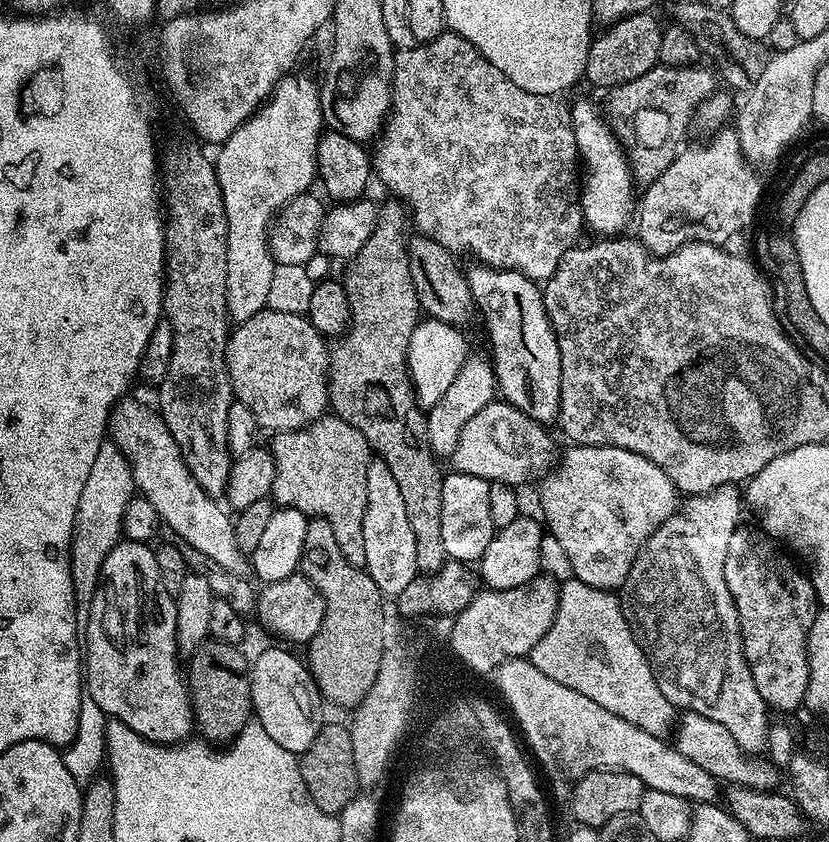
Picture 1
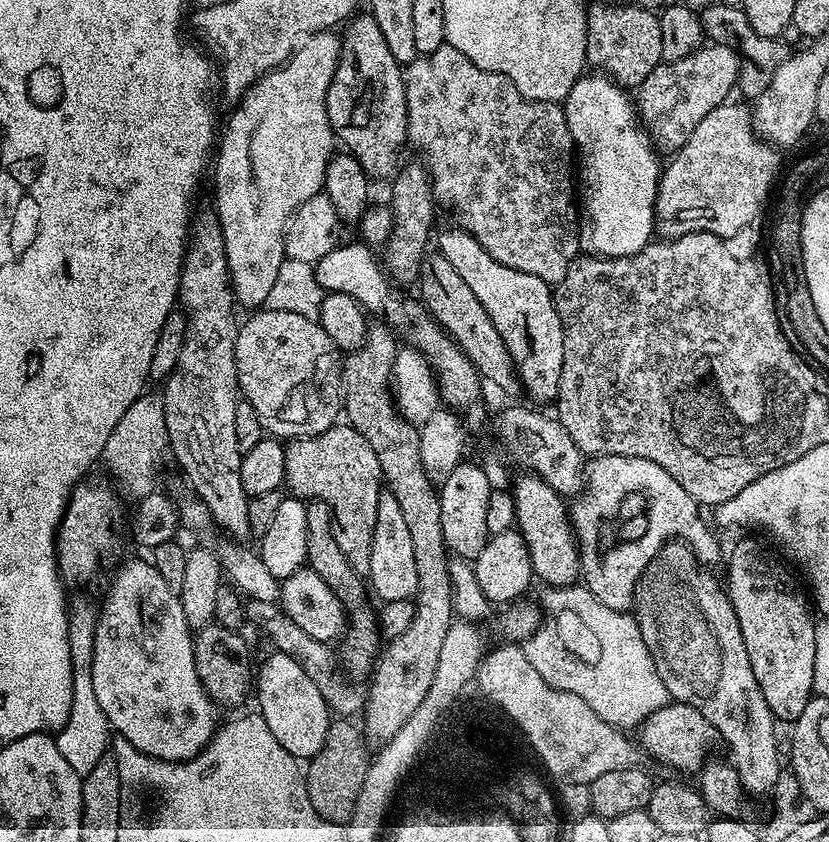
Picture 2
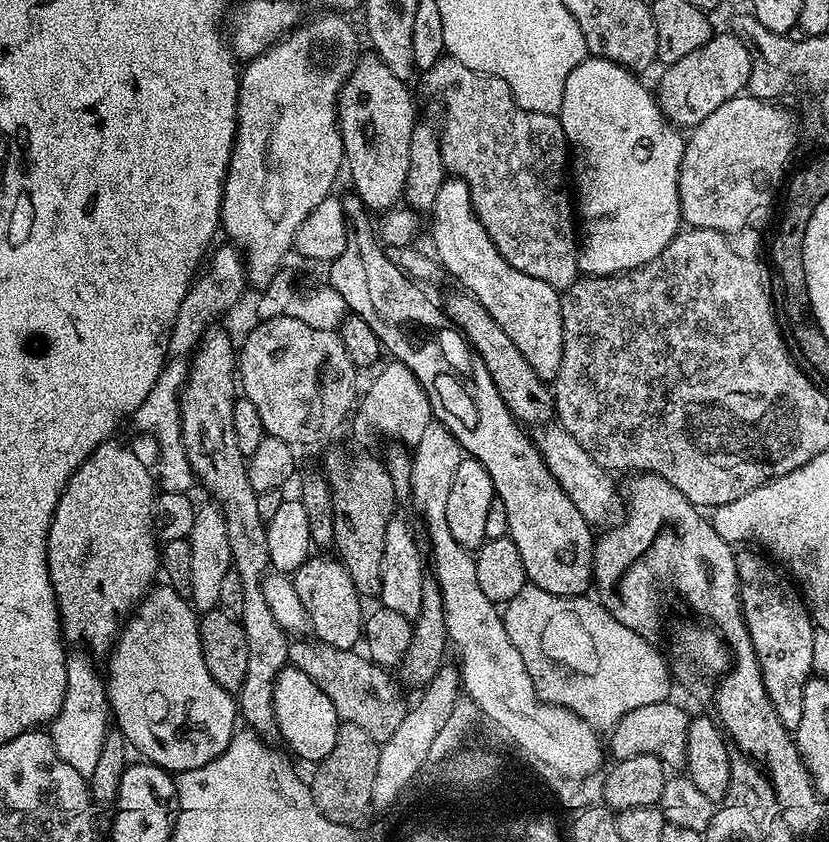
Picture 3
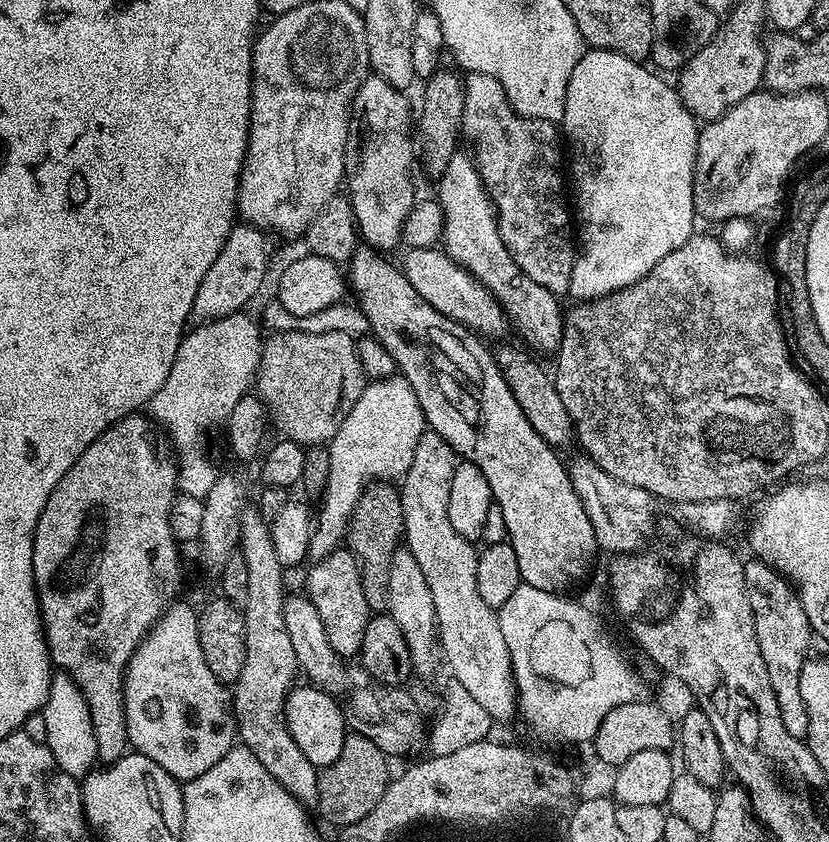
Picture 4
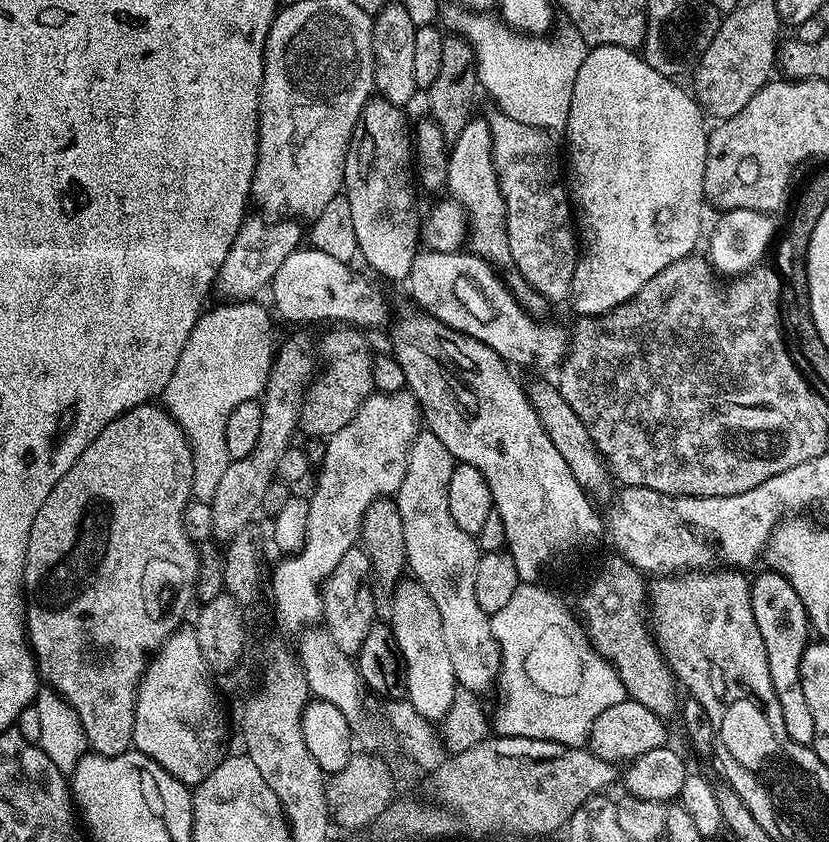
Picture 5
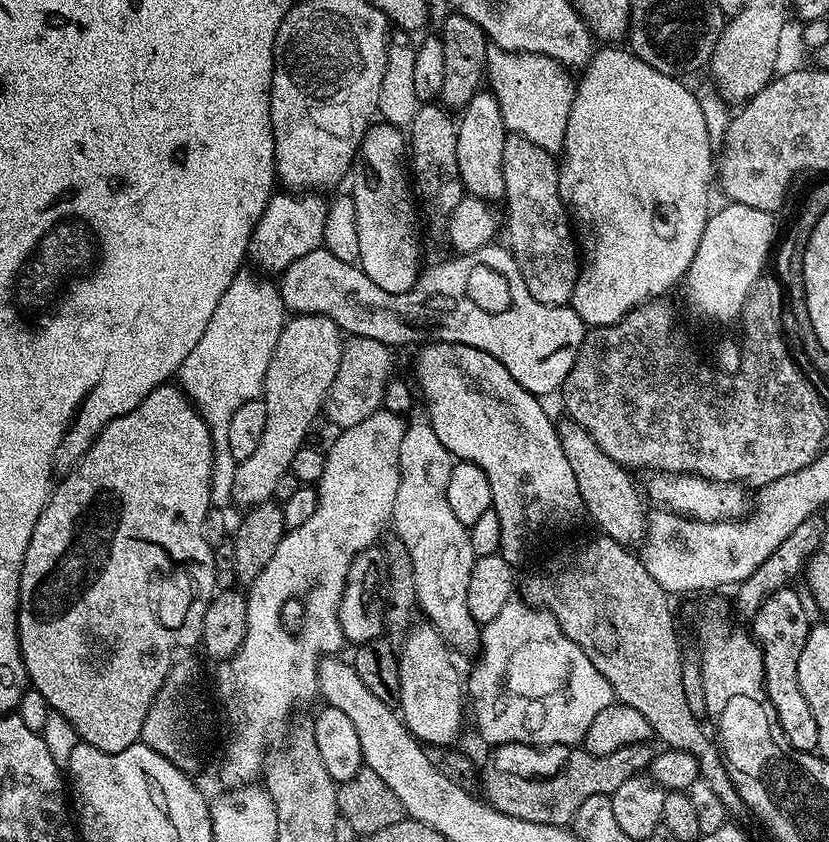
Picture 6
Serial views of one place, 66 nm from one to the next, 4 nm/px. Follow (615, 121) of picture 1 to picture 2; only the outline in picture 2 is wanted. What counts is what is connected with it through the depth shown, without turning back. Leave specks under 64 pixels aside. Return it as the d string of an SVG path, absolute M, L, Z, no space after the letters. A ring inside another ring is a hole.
M709 43L691 52L686 58L665 60L642 82L634 92L634 107L641 124L650 133L661 153L675 154L694 134L694 126L725 103L740 76L741 57L725 44Z

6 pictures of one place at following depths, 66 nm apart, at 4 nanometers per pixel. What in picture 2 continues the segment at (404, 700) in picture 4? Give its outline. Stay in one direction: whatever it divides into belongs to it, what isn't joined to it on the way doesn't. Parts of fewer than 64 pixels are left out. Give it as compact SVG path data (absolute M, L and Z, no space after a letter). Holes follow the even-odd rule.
M283 612L270 614L264 620L264 632L272 640L273 649L280 651L294 659L302 666L302 670L309 675L310 680L314 682L318 690L321 691L323 700L328 704L329 709L344 718L350 718L359 715L367 700L367 687L354 682L352 684L342 684L340 672L342 668L339 657L335 649L323 640L310 637L306 631L299 629ZM332 648L332 649L331 649Z

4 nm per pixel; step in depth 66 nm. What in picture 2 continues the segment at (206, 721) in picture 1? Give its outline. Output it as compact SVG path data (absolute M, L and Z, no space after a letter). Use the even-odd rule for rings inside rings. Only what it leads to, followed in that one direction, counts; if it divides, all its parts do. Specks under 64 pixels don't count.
M213 622L199 629L192 642L194 666L198 670L198 678L213 704L221 709L238 707L254 692L254 660L252 664L248 644L240 635L241 633L235 628L227 628Z

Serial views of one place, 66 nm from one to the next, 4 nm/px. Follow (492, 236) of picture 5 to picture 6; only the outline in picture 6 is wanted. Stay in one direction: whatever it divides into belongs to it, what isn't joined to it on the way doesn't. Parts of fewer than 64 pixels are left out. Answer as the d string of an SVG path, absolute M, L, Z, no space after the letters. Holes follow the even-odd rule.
M491 90L476 92L474 98L470 98L470 102L462 109L459 116L456 124L458 174L460 181L464 183L465 193L489 202L503 201L502 150L506 129L502 122L502 110L498 110L498 102L494 94Z

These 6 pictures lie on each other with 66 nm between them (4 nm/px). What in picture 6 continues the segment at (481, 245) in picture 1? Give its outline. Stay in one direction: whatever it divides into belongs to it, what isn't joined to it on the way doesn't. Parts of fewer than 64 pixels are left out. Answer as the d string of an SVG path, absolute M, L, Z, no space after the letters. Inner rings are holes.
M505 135L502 178L503 203L508 204L506 244L518 262L532 297L550 306L564 306L571 301L580 273L578 244L558 190L559 177L558 160L553 153L542 150L542 146L534 146L534 142L521 136Z

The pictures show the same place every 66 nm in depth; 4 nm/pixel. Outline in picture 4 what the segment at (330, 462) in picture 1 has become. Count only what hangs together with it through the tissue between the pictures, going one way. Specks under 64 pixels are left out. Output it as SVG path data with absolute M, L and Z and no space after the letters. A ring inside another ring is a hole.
M373 482L364 489L356 509L352 511L350 531L346 536L346 547L362 565L364 577L362 590L366 593L368 611L380 614L388 606L388 587L390 586L390 558L401 545L404 534L404 511L400 493L391 483Z

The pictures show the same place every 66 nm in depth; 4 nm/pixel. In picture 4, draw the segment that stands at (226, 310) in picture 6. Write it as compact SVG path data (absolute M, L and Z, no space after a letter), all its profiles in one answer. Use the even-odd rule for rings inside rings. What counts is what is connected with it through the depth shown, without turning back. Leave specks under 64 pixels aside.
M241 310L239 312L234 312L229 316L223 316L222 318L218 318L217 320L211 321L207 324L196 324L192 329L185 331L184 340L178 346L178 354L174 354L174 366L170 366L170 374L166 374L166 382L162 382L162 386L158 386L158 394L154 394L154 398L148 401L146 408L150 413L151 419L153 421L156 420L161 424L164 428L169 428L170 431L176 435L177 440L184 444L184 468L182 464L182 488L185 493L189 496L196 497L205 497L210 494L210 486L214 486L214 482L216 481L216 477L218 475L218 469L216 469L216 464L214 461L208 457L208 444L204 439L208 436L208 430L210 428L216 428L225 423L227 421L228 415L234 410L234 406L238 406L238 402L241 398L246 395L249 391L250 385L255 381L258 375L258 369L260 366L260 353L262 351L262 335L260 336L260 332L262 333L262 328L259 323L254 319L251 320L248 317L249 313L247 311Z

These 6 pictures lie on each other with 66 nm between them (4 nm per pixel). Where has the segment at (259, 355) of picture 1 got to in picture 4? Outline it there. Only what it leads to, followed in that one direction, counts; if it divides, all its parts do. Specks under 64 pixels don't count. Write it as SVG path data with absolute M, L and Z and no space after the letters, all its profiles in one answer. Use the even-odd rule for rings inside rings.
M301 330L277 332L268 337L262 344L254 384L260 387L258 395L268 409L271 423L280 431L281 437L295 440L301 446L327 445L338 426L342 426L342 418L346 418L354 402L358 402L366 383L362 362L356 353L356 340L346 333L308 333Z

